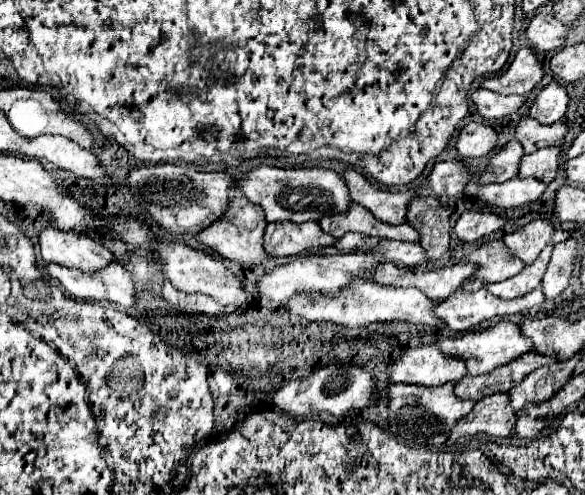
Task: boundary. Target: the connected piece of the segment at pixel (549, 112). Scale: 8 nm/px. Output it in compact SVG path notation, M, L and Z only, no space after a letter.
M548 83L542 87L534 99L534 103L528 109L528 117L542 121L542 123L556 123L564 117L568 107L568 95L562 85Z

